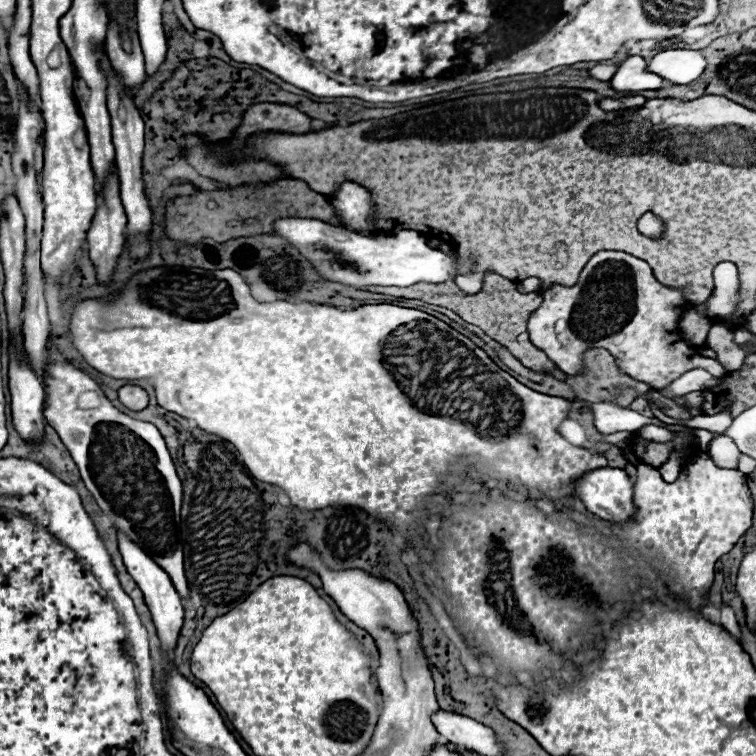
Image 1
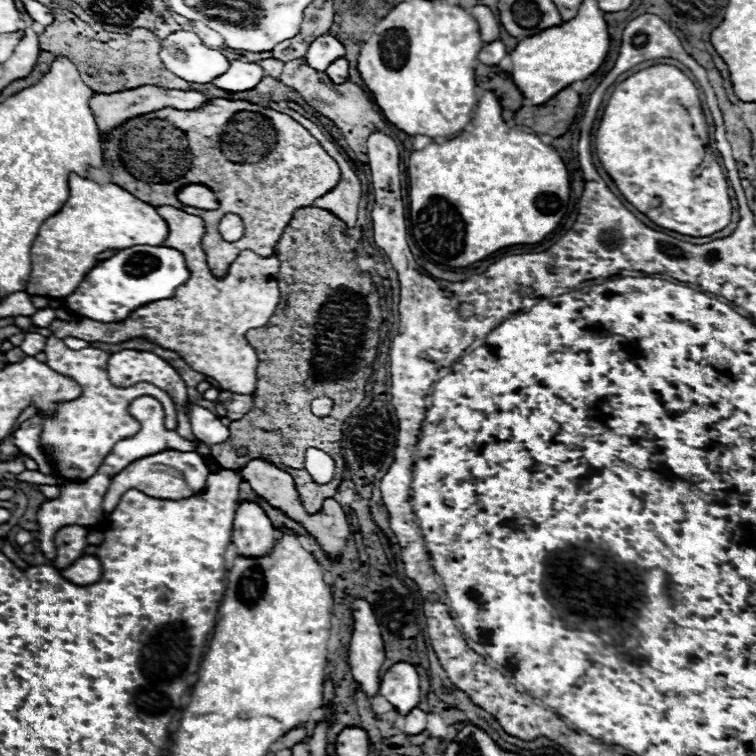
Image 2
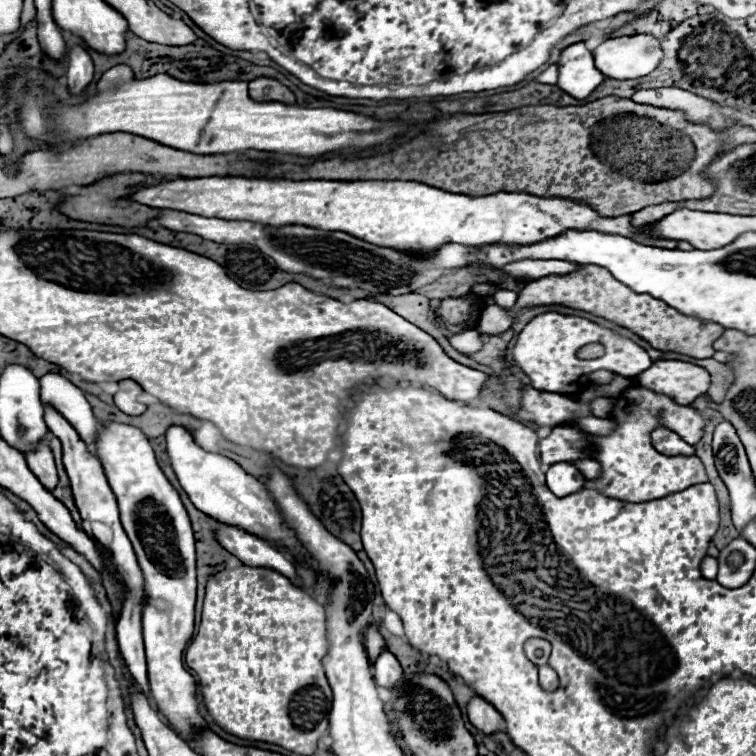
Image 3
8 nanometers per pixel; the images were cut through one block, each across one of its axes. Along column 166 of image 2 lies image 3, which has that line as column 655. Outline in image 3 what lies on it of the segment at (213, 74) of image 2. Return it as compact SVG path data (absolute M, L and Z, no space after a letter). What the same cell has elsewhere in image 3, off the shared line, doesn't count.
M636 34L602 42L594 50L594 62L596 68L608 78L632 80L656 70L662 54L664 50L656 36Z

